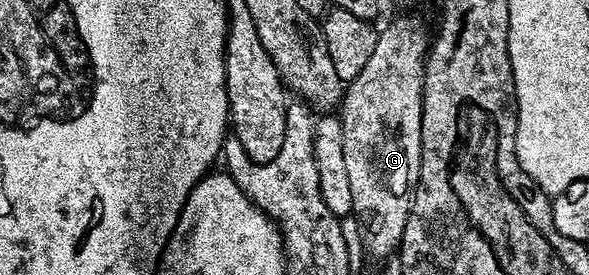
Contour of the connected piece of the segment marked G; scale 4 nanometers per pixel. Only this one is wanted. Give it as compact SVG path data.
M404 16L401 20L396 20L393 24L388 24L383 29L379 29L374 46L374 54L370 54L370 62L362 66L362 74L354 78L345 87L342 107L338 115L344 121L344 149L346 150L346 170L350 177L350 198L352 199L352 216L360 223L360 228L364 231L364 244L368 247L368 252L372 256L388 256L397 251L400 241L404 238L406 222L412 213L412 199L416 193L416 187L420 181L420 159L422 158L422 102L424 101L424 62L430 51L430 36L424 33L423 28L416 20Z

